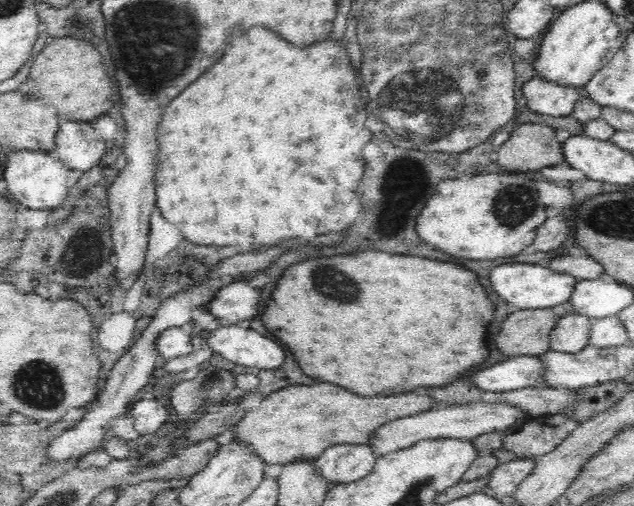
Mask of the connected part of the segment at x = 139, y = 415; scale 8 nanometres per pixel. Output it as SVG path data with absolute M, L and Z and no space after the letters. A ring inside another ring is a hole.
M140 399L136 401L128 414L134 417L135 428L139 434L156 432L168 418L170 411L158 399Z

